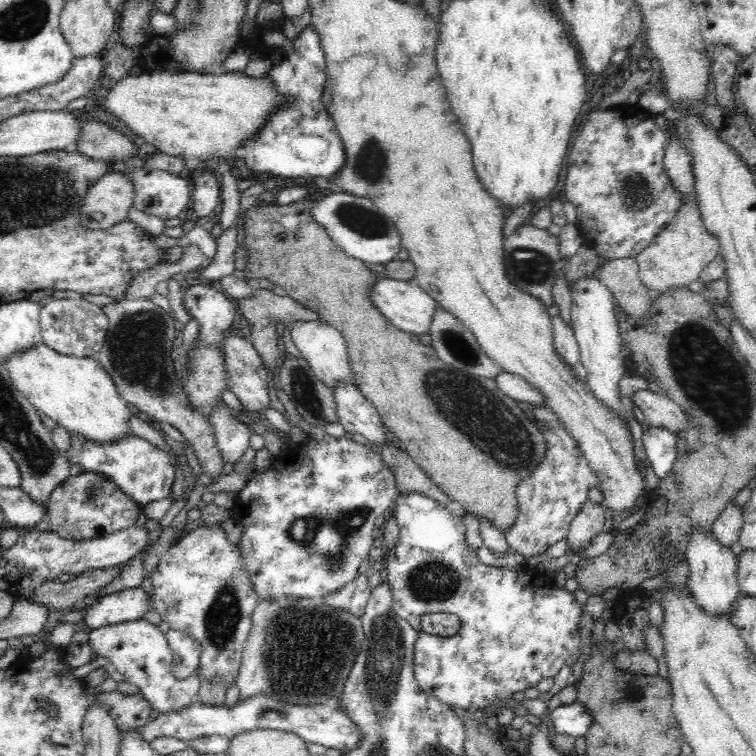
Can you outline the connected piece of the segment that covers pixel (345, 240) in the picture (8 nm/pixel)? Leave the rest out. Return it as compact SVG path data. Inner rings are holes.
M348 193L318 195L313 204L311 215L321 224L330 238L350 256L362 260L366 265L388 264L398 258L401 246L401 234L392 219L385 217L378 207L368 198Z

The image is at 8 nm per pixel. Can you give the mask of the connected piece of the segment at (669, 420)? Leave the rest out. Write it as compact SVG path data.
M639 389L632 392L629 402L642 411L648 426L660 427L672 434L677 434L686 426L684 411L662 392Z

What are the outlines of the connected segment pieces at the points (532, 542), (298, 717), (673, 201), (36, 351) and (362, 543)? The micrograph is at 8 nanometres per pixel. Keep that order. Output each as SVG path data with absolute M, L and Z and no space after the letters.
M547 406L534 407L529 412L534 415L534 425L544 438L545 453L538 460L538 464L530 470L530 474L516 484L514 495L516 495L518 514L516 514L516 520L506 530L502 530L504 539L508 543L508 550L521 554L523 557L544 555L549 546L566 539L573 518L576 518L581 506L584 506L586 501L590 501L590 489L598 488L600 490L599 486L601 485L599 476L592 470L589 462L580 451L578 443L570 437L570 433L563 427L560 419Z
M264 695L253 696L241 703L234 703L234 706L229 709L226 706L214 707L202 702L194 703L179 711L158 714L155 719L151 719L144 726L134 729L134 733L148 743L163 736L188 743L191 740L210 735L222 735L233 739L239 734L258 729L290 731L308 744L322 744L326 748L336 748L342 753L354 748L360 740L360 729L354 726L346 713L338 710L338 708L331 709L326 705L285 705Z
M634 102L605 110L596 108L582 122L582 130L574 138L570 154L567 154L564 198L577 208L576 225L585 244L594 249L603 261L635 258L672 222L676 211L685 202L680 192L672 189L672 183L664 173L663 156L671 139L672 133L668 135L656 125L651 113Z
M43 343L8 358L5 368L14 386L37 411L52 418L71 436L97 444L114 444L128 436L137 436L130 429L132 417L128 402L117 391L112 378L95 358L73 358L59 354Z
M327 435L320 442L309 440L302 445L291 444L285 447L281 454L272 460L267 470L262 473L257 472L254 478L244 485L244 488L239 491L235 504L232 507L232 513L234 514L232 520L238 525L242 525L242 533L238 542L234 545L236 545L236 549L238 549L240 557L242 557L242 565L246 569L246 573L248 573L252 589L254 589L258 598L268 601L268 603L290 597L296 599L323 598L325 594L344 589L344 586L348 586L350 582L354 582L358 576L358 567L367 559L368 552L372 548L372 542L374 542L372 532L376 529L374 525L376 524L376 519L388 513L391 502L398 495L398 489L395 487L395 479L393 472L382 461L378 451L375 451L370 445L367 445L358 438L351 440L348 440L346 437L336 439Z

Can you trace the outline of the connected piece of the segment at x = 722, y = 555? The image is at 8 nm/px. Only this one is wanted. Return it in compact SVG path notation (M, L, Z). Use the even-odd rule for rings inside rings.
M696 529L691 534L685 558L689 573L686 588L688 595L704 613L714 617L728 617L731 620L733 604L741 594L737 576L737 556L732 553L731 547L720 545L710 532Z

